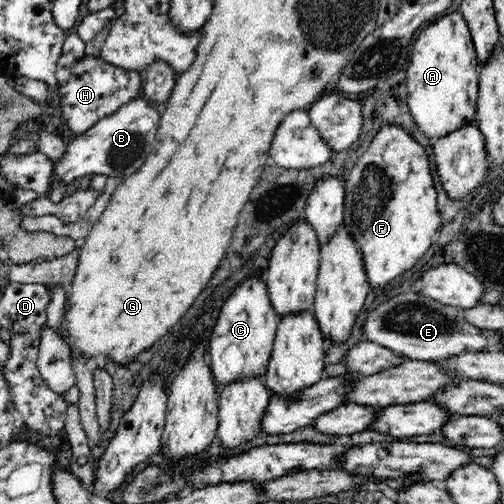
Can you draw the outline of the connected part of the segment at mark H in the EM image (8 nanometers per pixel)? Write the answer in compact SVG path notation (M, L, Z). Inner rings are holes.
M84 56L74 65L70 78L58 88L61 97L58 110L75 135L84 135L98 120L142 95L143 83L144 75L140 71L114 66L99 56Z

